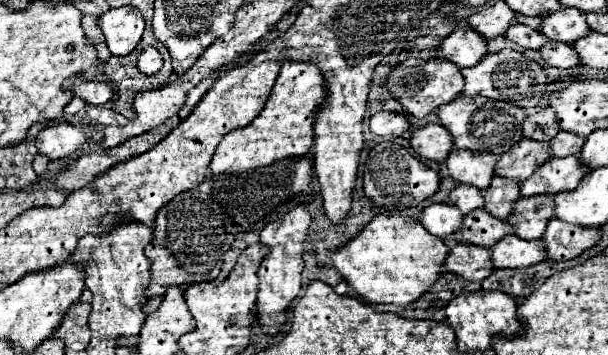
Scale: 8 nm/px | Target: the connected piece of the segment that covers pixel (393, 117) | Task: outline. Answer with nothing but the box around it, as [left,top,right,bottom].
[370,111,408,137]

